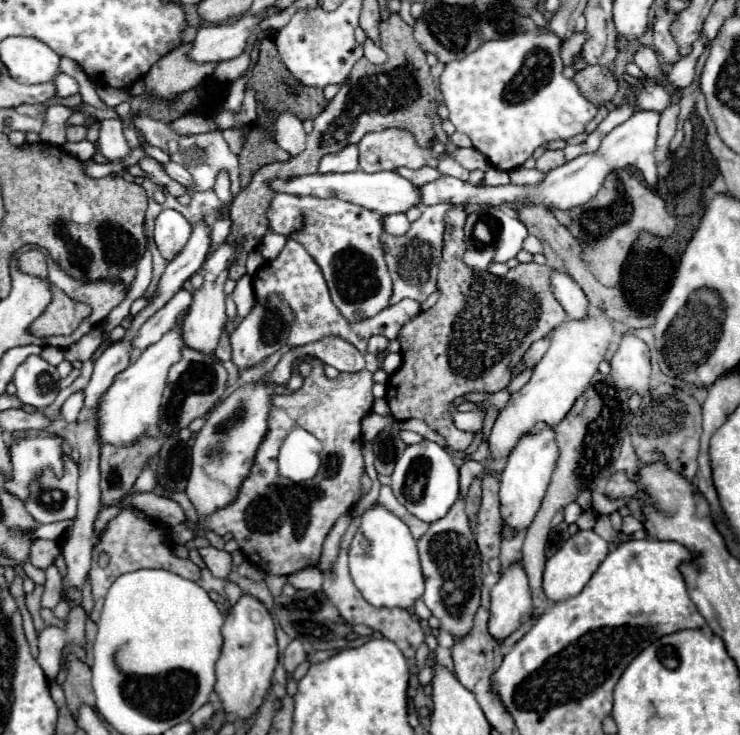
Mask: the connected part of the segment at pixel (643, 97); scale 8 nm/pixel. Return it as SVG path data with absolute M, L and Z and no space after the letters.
M650 84L650 86L644 86L638 94L638 106L644 108L644 110L656 110L656 112L662 112L666 106L668 106L668 90L664 86L658 86L658 84Z

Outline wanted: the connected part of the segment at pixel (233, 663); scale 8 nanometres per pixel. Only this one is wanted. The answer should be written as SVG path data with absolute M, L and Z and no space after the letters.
M242 594L226 616L222 638L224 644L216 662L216 692L222 702L222 712L236 718L250 718L270 690L272 674L278 664L278 646L272 616L258 598Z

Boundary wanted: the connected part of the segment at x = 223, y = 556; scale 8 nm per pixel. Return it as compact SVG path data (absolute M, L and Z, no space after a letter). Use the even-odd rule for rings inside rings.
M204 546L204 548L200 548L200 556L214 576L228 578L228 572L232 570L232 556L226 550L218 550L214 546Z

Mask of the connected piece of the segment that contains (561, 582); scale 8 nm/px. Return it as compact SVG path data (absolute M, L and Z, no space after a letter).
M578 530L576 534L572 534L564 542L564 546L546 562L544 592L546 592L548 600L556 602L556 600L566 600L566 598L576 596L586 586L592 572L596 572L596 568L602 564L602 560L606 558L608 552L610 552L608 542L604 538L600 538L594 530Z

